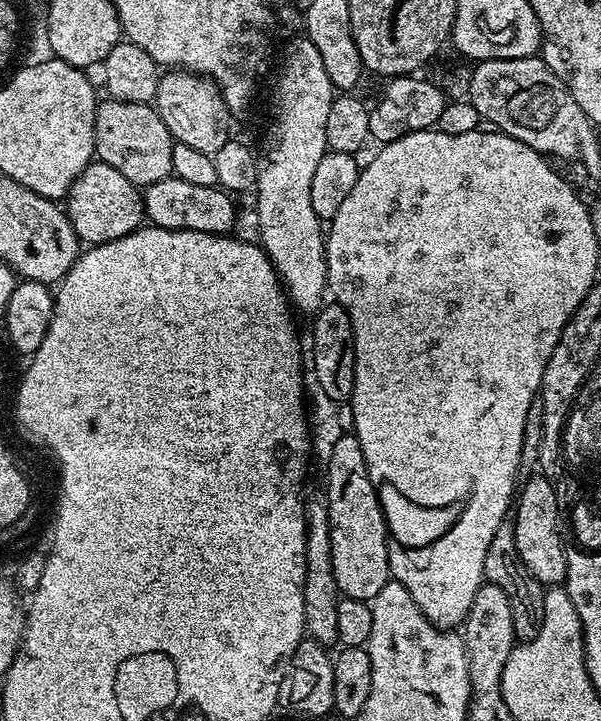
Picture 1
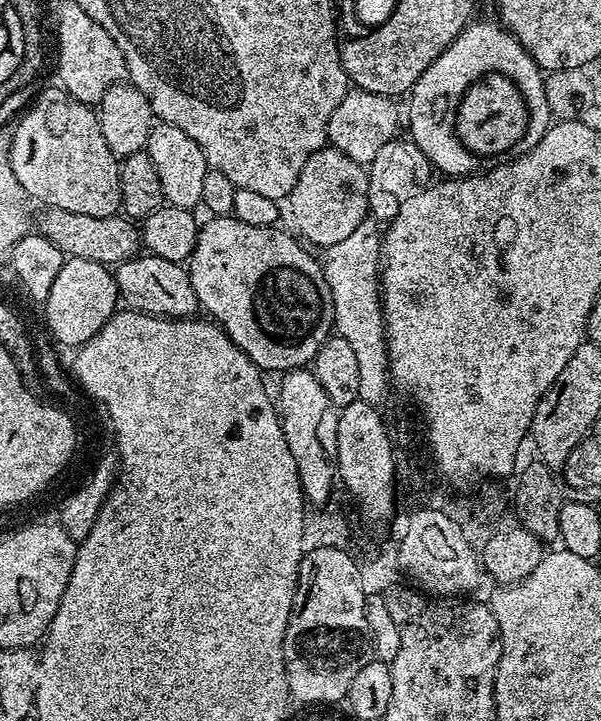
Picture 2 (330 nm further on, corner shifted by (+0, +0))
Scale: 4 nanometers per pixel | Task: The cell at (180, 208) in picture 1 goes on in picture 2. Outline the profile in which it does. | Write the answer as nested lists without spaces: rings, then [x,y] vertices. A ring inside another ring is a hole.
[[[234,215],[212,216],[199,225],[196,245],[186,261],[197,305],[205,308],[209,312],[205,313],[224,329],[225,334],[268,374],[283,374],[311,365],[320,347],[334,332],[332,295],[321,261],[317,257],[315,260],[307,252],[309,249],[291,234],[283,232],[280,226],[246,226],[246,222],[238,222]]]

